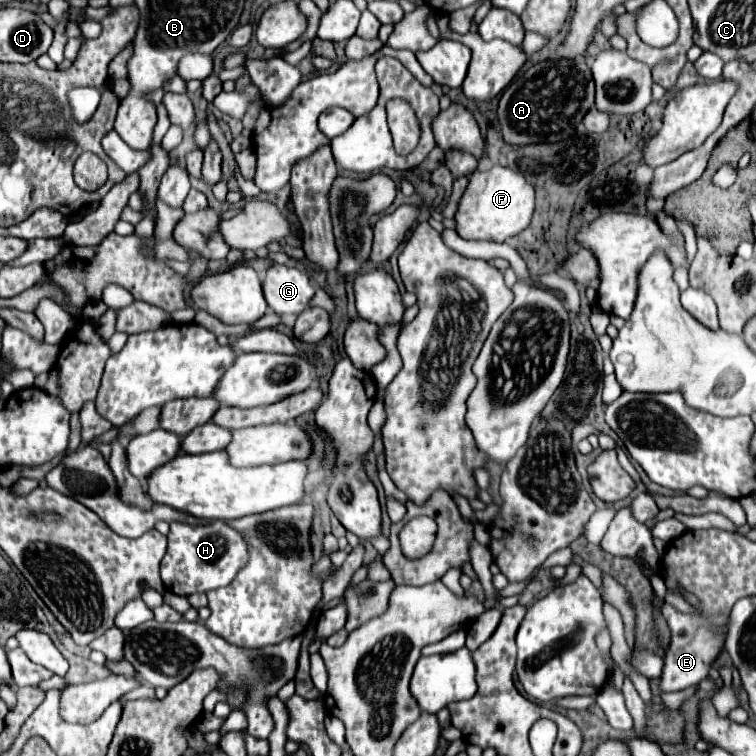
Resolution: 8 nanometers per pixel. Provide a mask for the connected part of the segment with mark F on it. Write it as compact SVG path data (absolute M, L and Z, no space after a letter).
M494 165L490 171L474 171L470 175L468 189L456 213L458 223L456 231L464 239L502 243L530 225L532 211L534 211L534 187L524 179L522 173Z

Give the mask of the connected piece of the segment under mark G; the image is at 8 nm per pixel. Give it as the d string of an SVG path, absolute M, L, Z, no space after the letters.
M272 265L264 277L264 297L278 315L300 315L314 297L310 277L288 265Z

